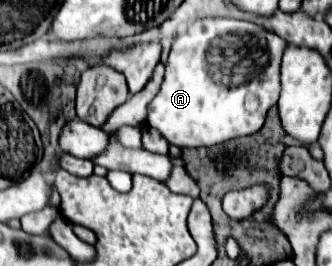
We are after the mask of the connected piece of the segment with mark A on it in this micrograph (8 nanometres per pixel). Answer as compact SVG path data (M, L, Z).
M202 18L172 44L164 84L158 96L148 106L148 126L154 126L170 144L180 148L214 146L226 140L254 134L262 128L266 112L280 96L280 60L286 42L274 32L260 28L254 22L234 18Z

